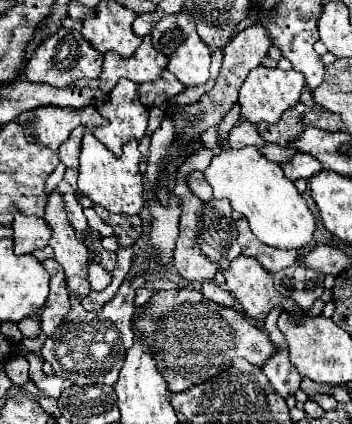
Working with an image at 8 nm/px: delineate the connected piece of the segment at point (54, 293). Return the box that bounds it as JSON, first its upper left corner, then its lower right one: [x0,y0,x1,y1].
[41,259,71,335]

